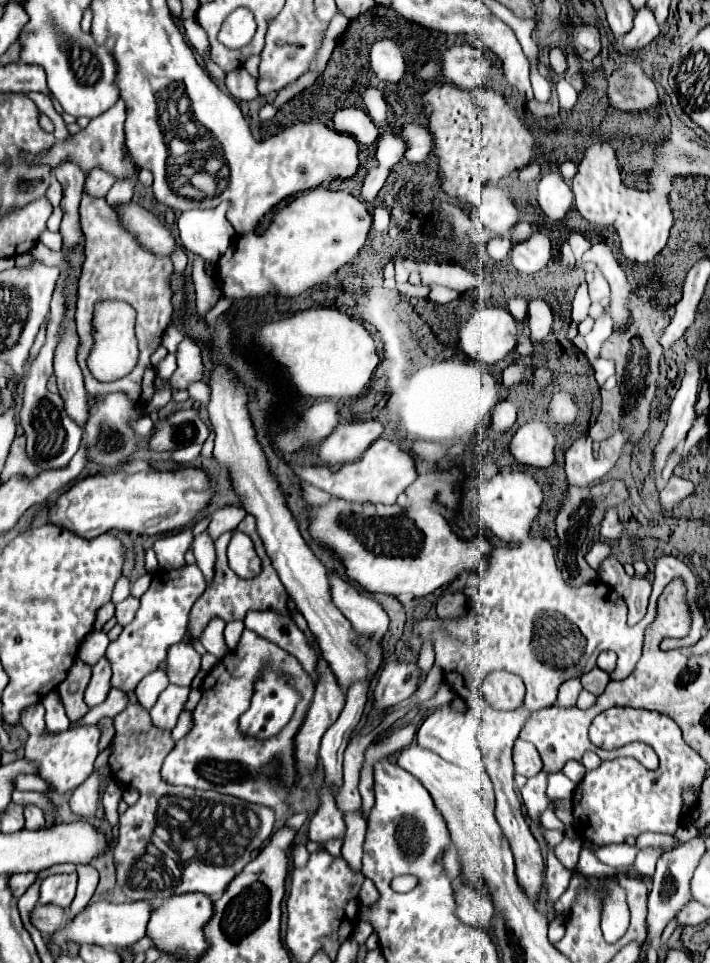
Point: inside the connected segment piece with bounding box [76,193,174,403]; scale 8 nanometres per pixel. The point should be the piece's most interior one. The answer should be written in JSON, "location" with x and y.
{"location":[116,267]}

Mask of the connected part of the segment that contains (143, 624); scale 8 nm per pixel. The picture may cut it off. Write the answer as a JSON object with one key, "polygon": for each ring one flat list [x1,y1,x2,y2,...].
{"polygon":[[184,565,182,569,158,569,152,575,150,589,140,597,140,609,136,619,124,627,120,637,111,641,106,657,112,667,112,685,122,691,134,691,144,675,158,669,166,659,166,649,184,639,188,629,188,615,194,601,204,593,206,581,198,565]]}

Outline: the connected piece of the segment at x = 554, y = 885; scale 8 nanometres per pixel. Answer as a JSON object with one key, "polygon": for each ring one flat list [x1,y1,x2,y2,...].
{"polygon":[[550,851,546,857,546,873,544,873,544,885,546,885,546,893,552,901,556,901,562,891,566,891,568,883,570,883,572,873,560,865,558,857]]}

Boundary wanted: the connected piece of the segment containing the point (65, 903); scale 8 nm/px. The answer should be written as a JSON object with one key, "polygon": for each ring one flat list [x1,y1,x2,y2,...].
{"polygon":[[50,875,42,881,40,903,52,903,58,907,70,907,76,893,76,875]]}

